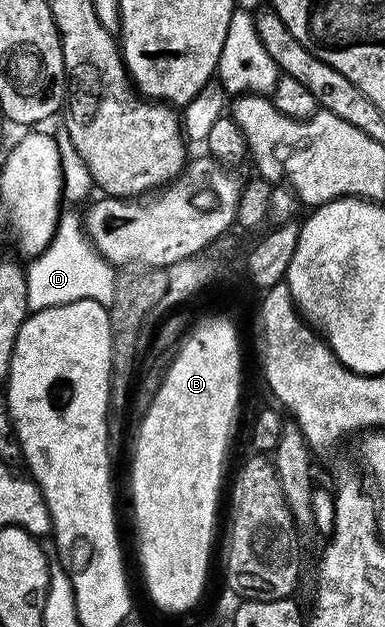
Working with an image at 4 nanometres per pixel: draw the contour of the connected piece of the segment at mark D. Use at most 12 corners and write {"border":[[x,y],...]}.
{"border":[[62,212],[25,271],[29,309],[112,306],[117,273]]}

